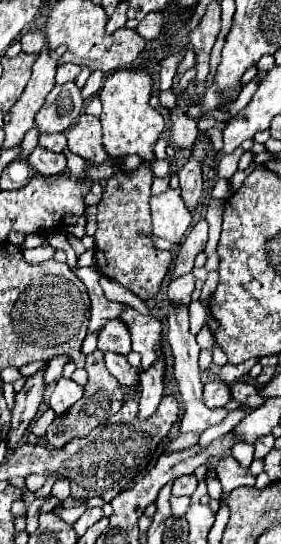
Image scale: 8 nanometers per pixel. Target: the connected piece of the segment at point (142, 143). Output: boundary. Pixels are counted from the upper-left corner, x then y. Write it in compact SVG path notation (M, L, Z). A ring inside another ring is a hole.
M120 69L114 71L102 91L100 91L100 101L102 101L102 145L106 153L116 159L118 163L122 157L128 155L138 155L142 163L150 163L154 159L154 145L164 131L164 119L162 115L150 107L150 93L152 93L152 75L148 69Z

